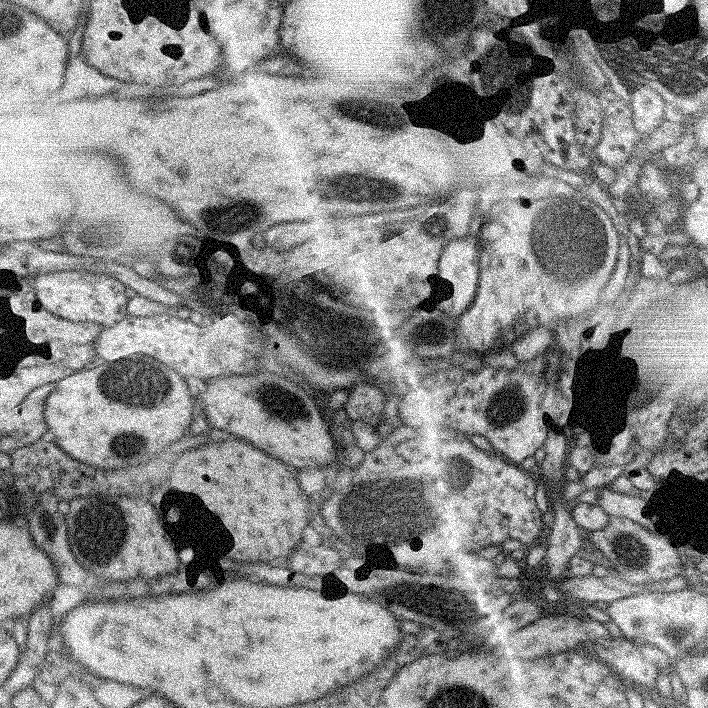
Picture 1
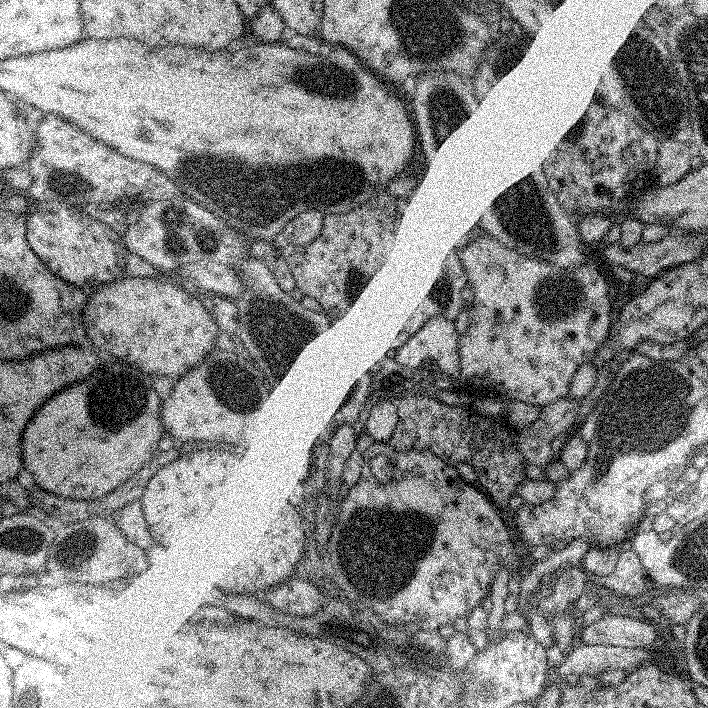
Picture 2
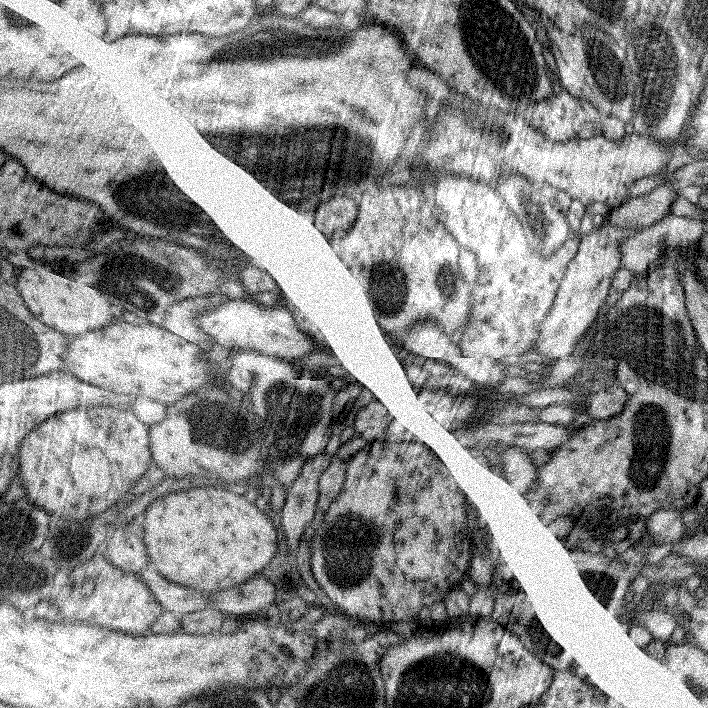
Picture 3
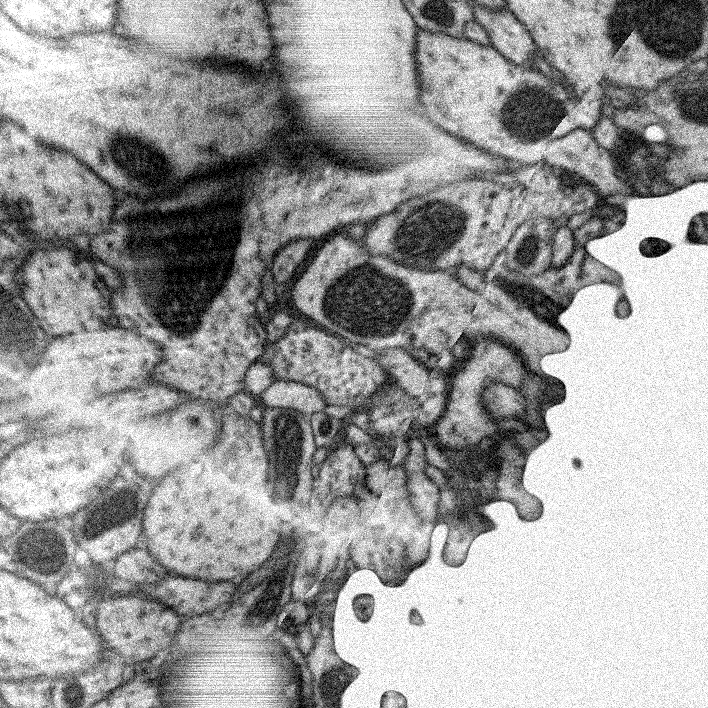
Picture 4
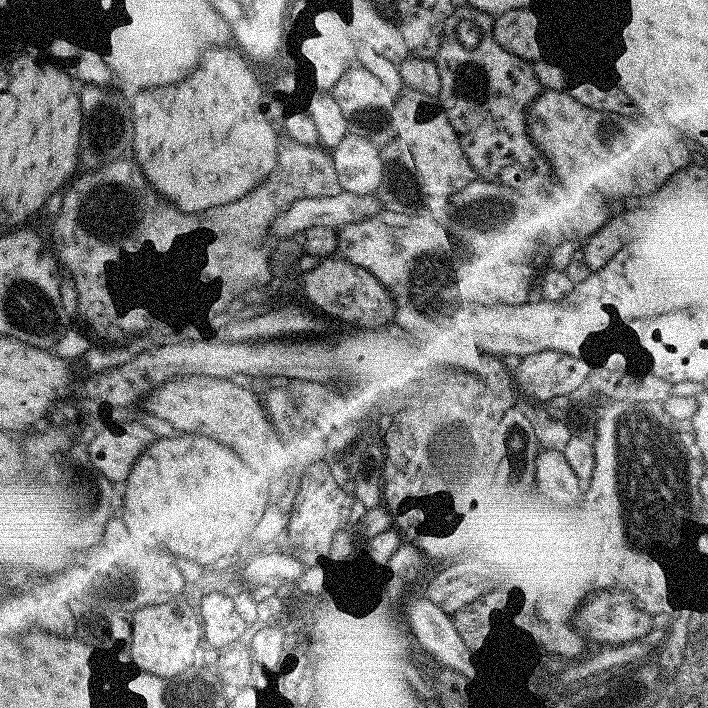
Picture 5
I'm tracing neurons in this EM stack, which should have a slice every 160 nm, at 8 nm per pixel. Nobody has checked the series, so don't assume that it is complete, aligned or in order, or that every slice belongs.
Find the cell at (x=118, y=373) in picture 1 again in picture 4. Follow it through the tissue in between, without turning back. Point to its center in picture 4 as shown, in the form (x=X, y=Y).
(x=51, y=479)

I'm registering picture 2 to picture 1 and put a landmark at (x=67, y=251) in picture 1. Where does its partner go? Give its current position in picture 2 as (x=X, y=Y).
(x=60, y=191)

